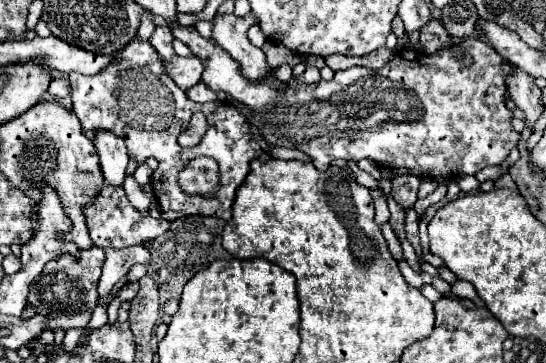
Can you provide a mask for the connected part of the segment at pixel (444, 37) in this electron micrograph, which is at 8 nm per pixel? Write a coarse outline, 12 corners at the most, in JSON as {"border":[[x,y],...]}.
{"border":[[438,18],[420,30],[422,52],[436,54],[448,44],[448,36]]}

